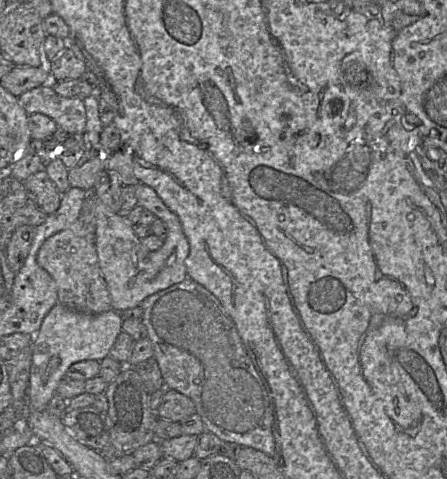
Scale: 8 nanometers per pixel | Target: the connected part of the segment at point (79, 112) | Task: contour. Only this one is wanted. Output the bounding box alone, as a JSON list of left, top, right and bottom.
[18,82,86,135]

